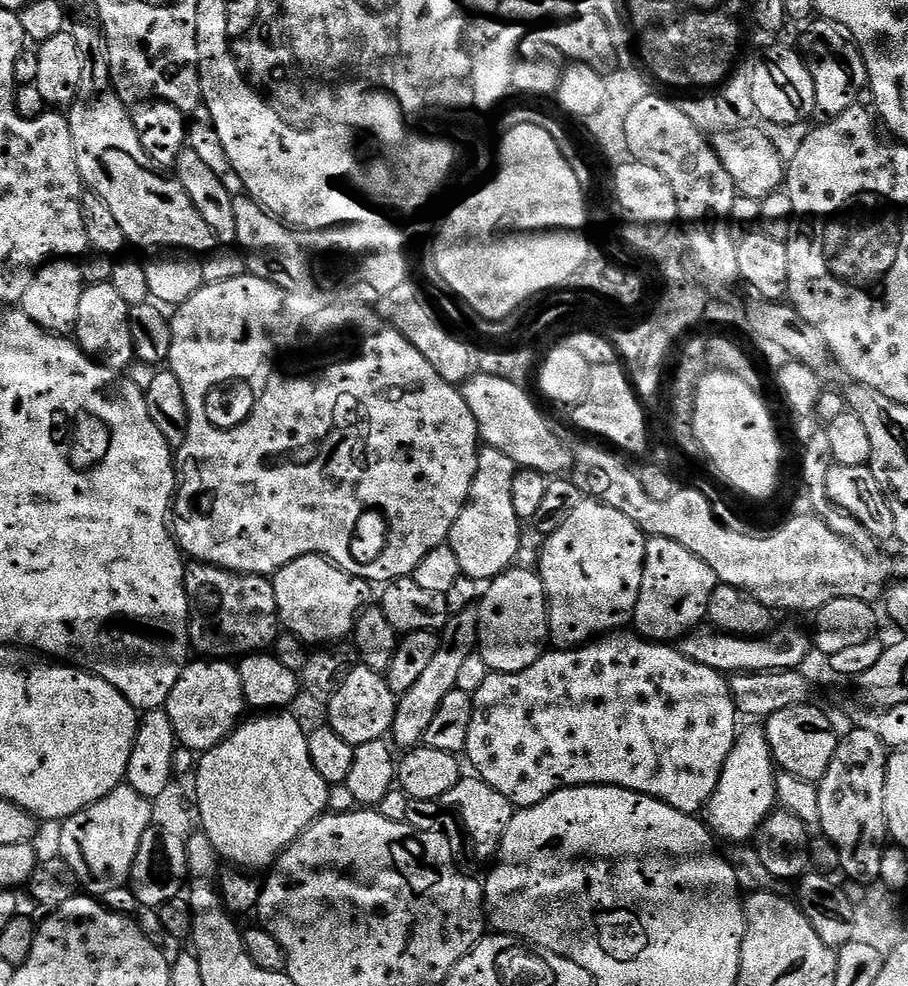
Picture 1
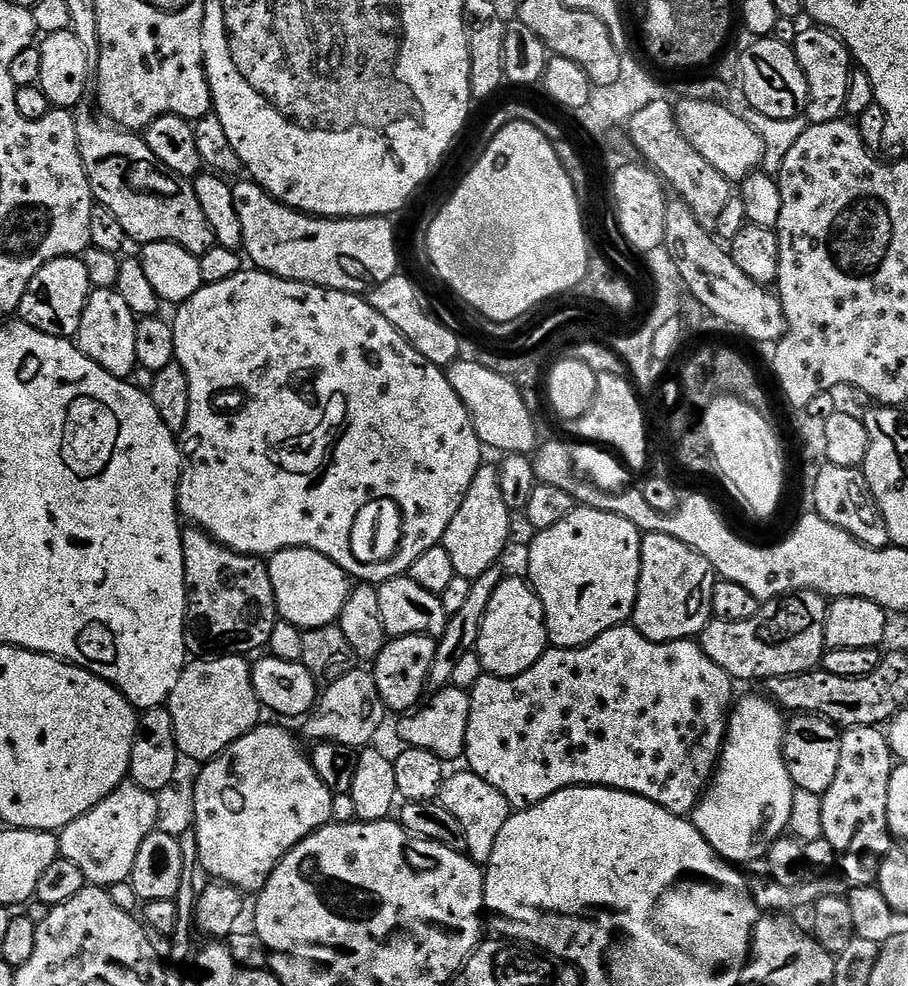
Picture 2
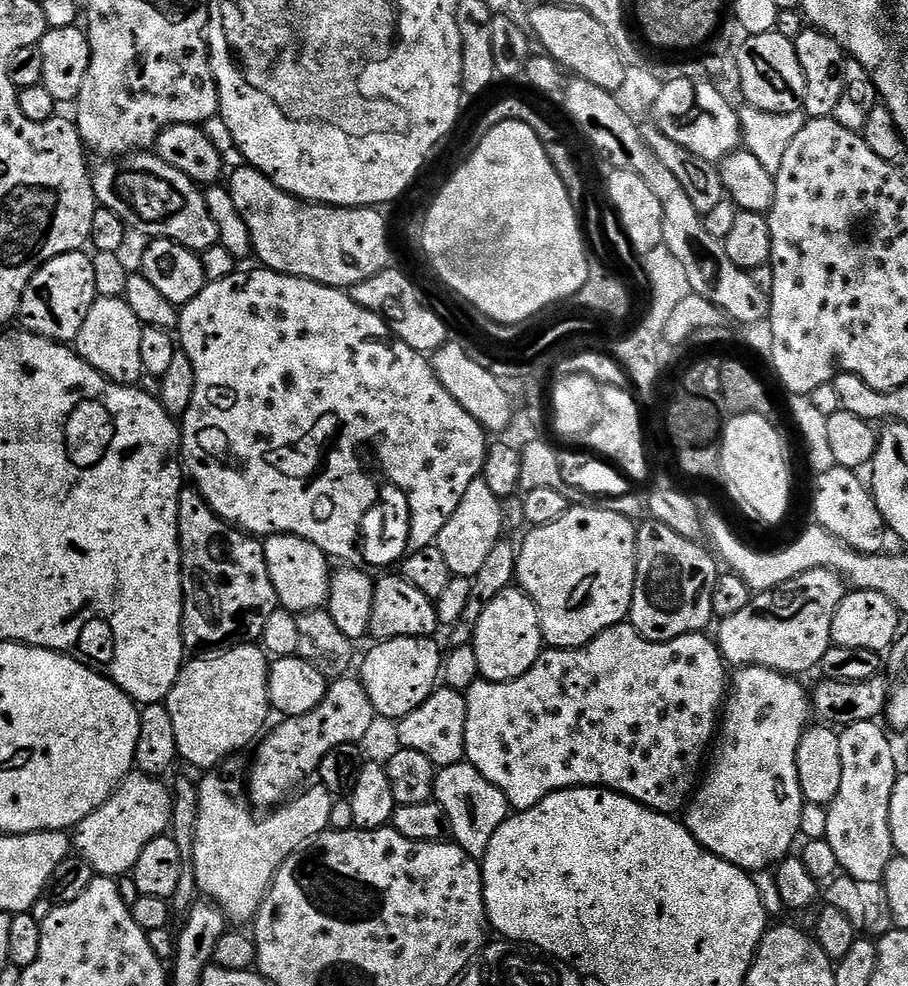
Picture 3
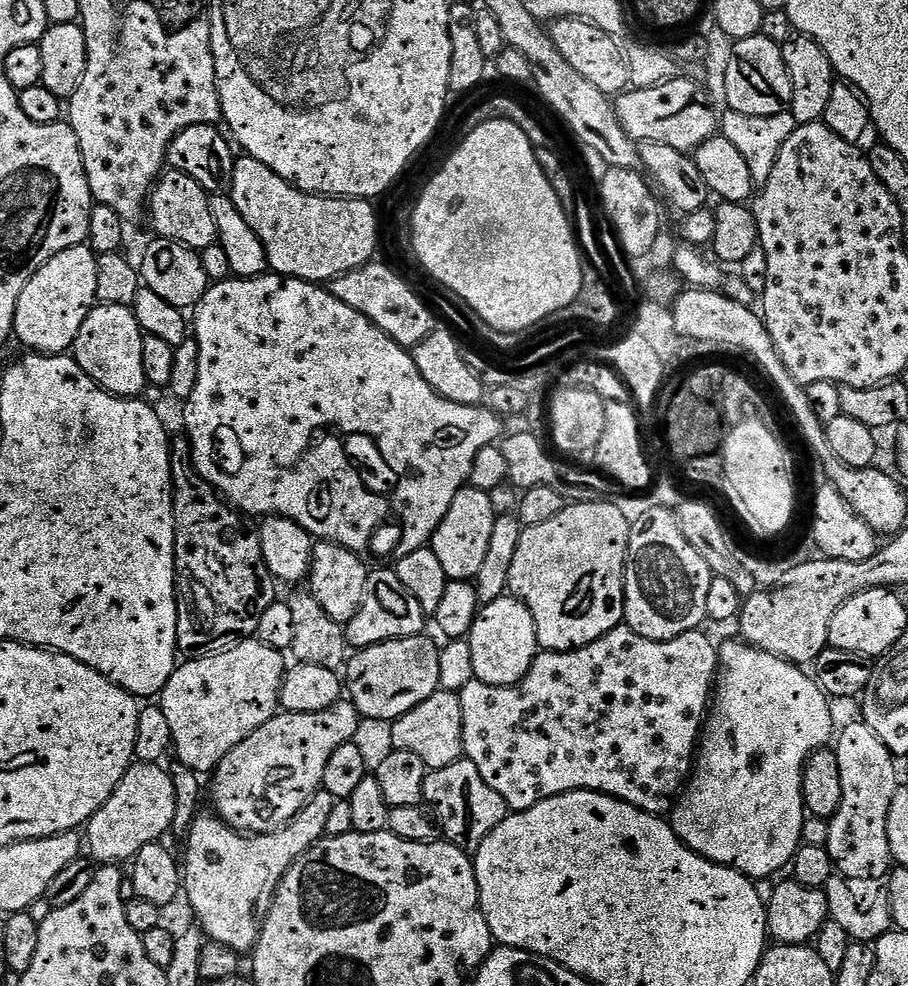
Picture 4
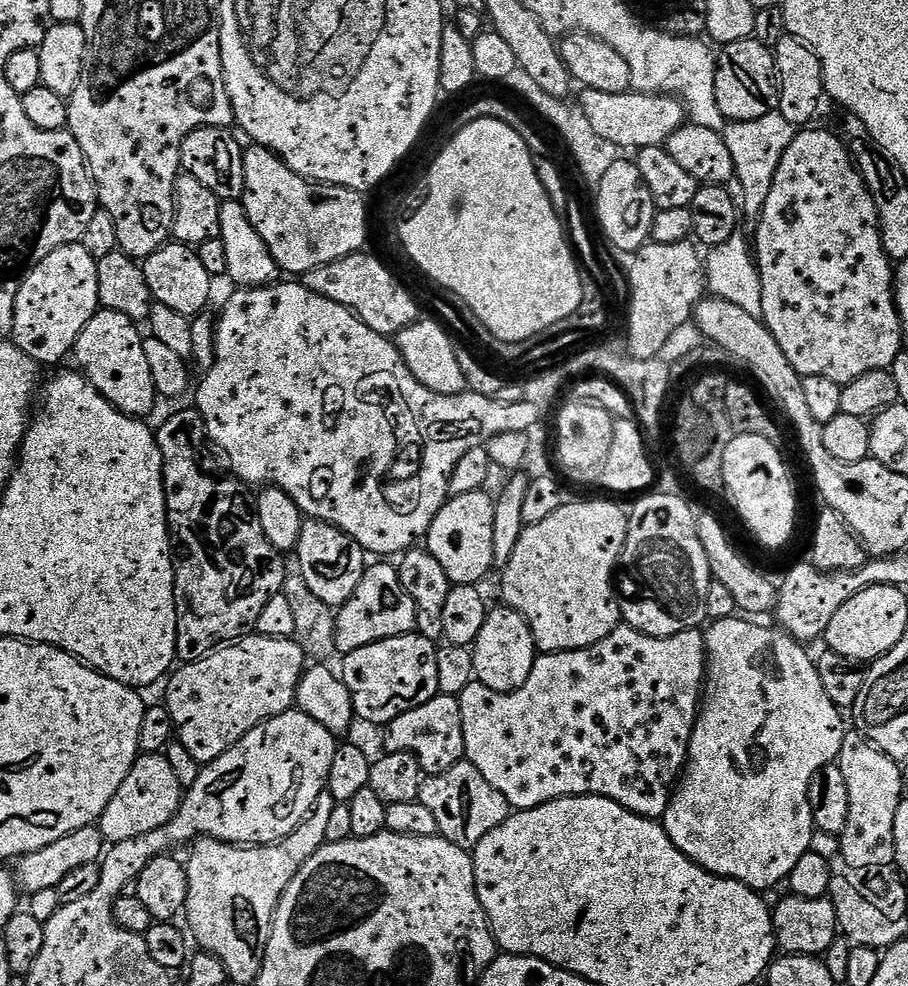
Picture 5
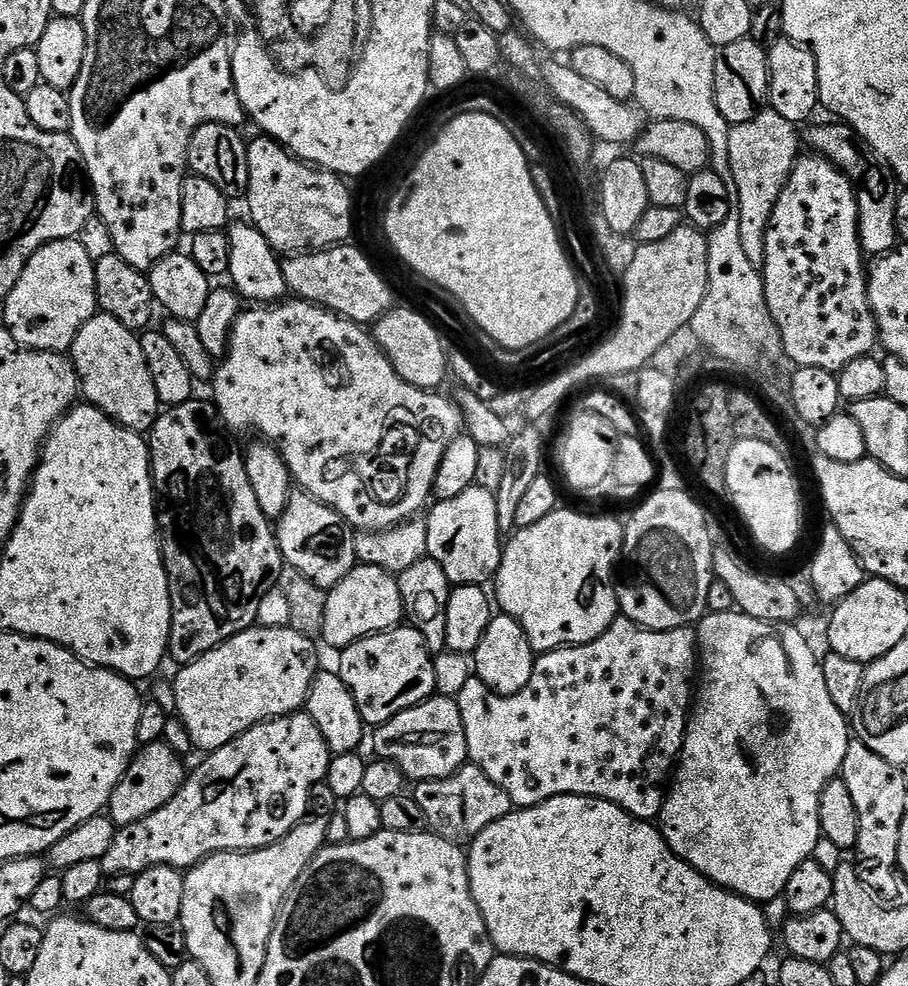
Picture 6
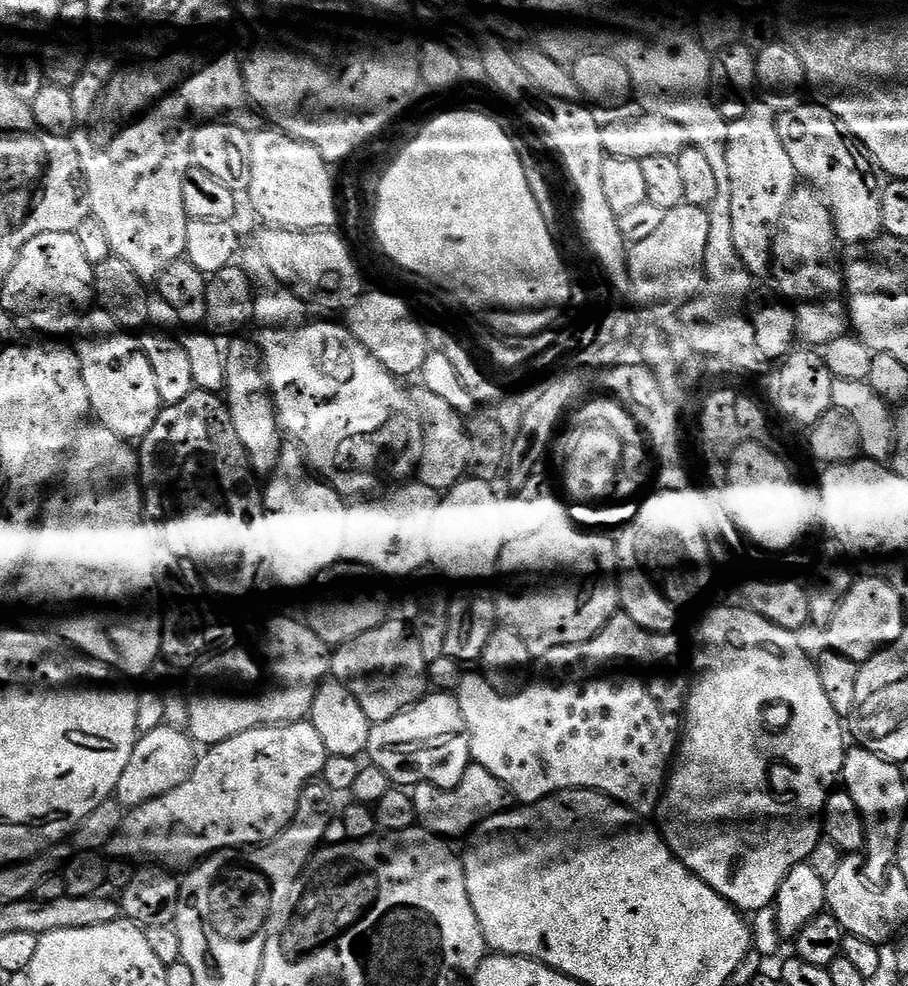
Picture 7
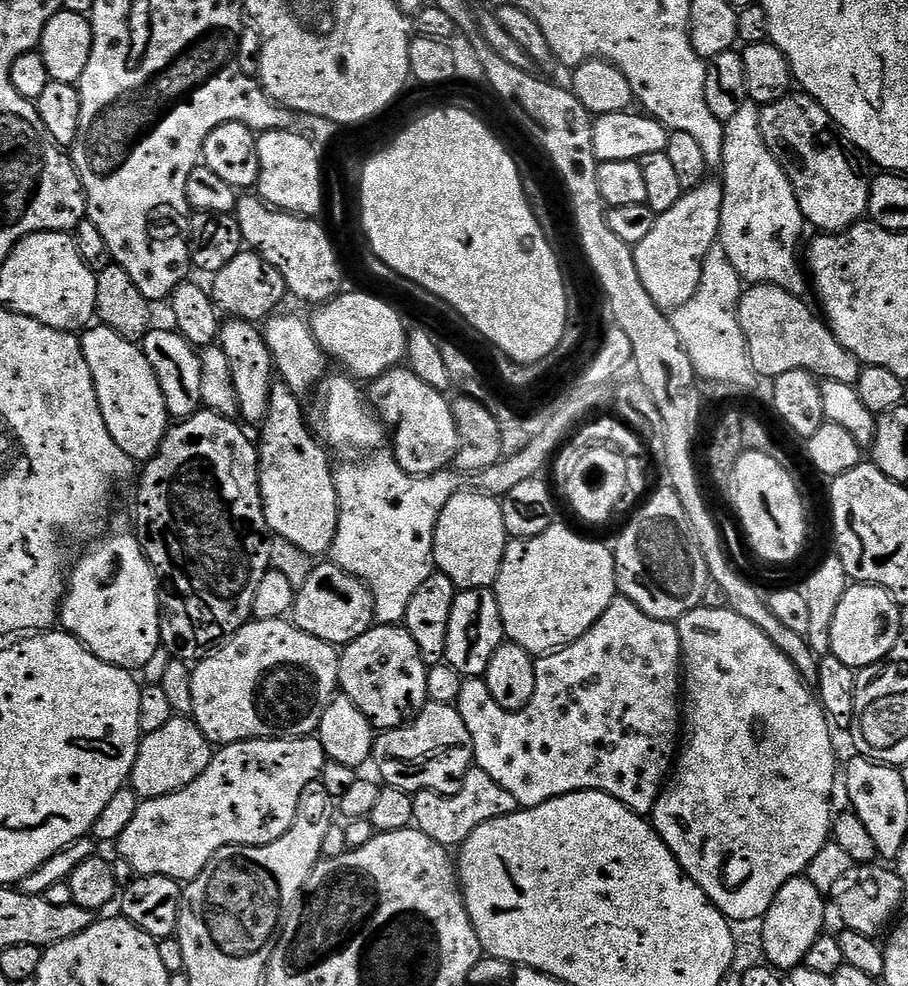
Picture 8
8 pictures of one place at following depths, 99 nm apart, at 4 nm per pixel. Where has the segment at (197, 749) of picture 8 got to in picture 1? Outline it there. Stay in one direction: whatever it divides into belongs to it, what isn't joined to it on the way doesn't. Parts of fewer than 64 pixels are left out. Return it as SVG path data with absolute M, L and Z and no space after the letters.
M125 782L119 784L114 790L110 790L106 798L94 802L94 806L86 806L86 810L74 814L69 820L59 825L60 852L58 856L66 862L66 866L70 866L70 870L74 870L81 889L85 893L102 898L108 890L125 887L129 883L134 858L138 854L138 842L142 842L142 834L146 834L146 830L151 827L153 827L152 801L138 794L138 790L134 790Z

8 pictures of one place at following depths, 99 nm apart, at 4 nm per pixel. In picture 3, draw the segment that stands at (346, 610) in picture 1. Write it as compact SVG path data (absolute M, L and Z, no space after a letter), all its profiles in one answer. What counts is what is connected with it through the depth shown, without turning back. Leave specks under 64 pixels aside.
M287 534L269 536L263 546L266 570L270 570L270 582L274 582L279 607L299 614L314 612L327 605L333 569L328 568L330 557L321 548L314 546L314 542Z

